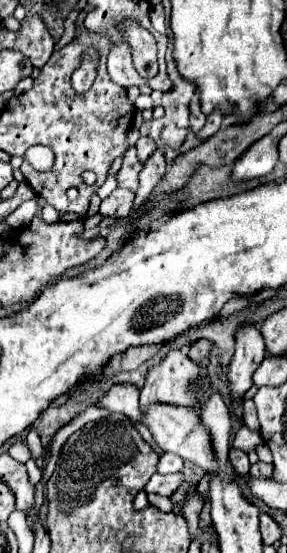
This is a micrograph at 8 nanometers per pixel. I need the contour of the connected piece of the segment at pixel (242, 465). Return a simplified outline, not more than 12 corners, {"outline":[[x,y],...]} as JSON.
{"outline":[[232,447],[232,461],[238,475],[250,471],[250,461],[244,451]]}

